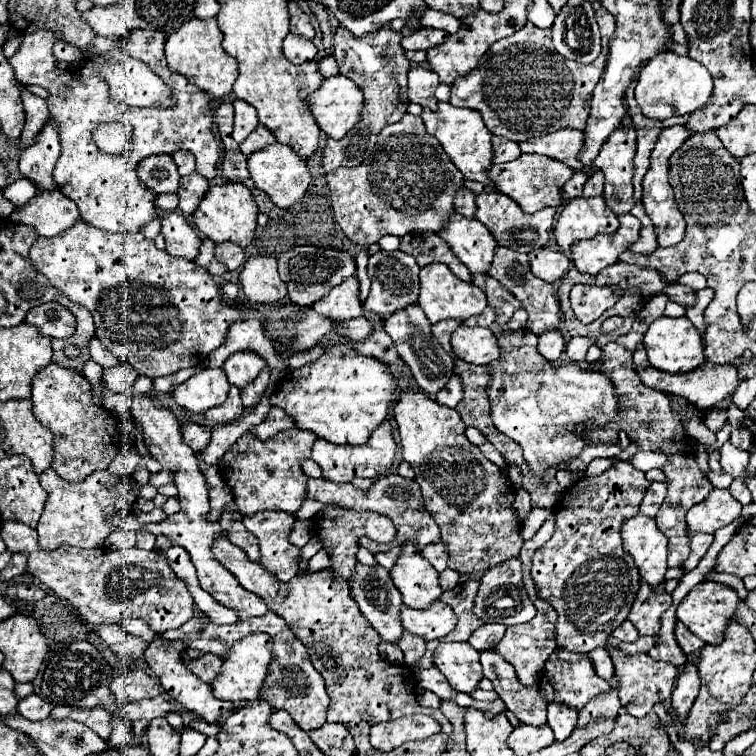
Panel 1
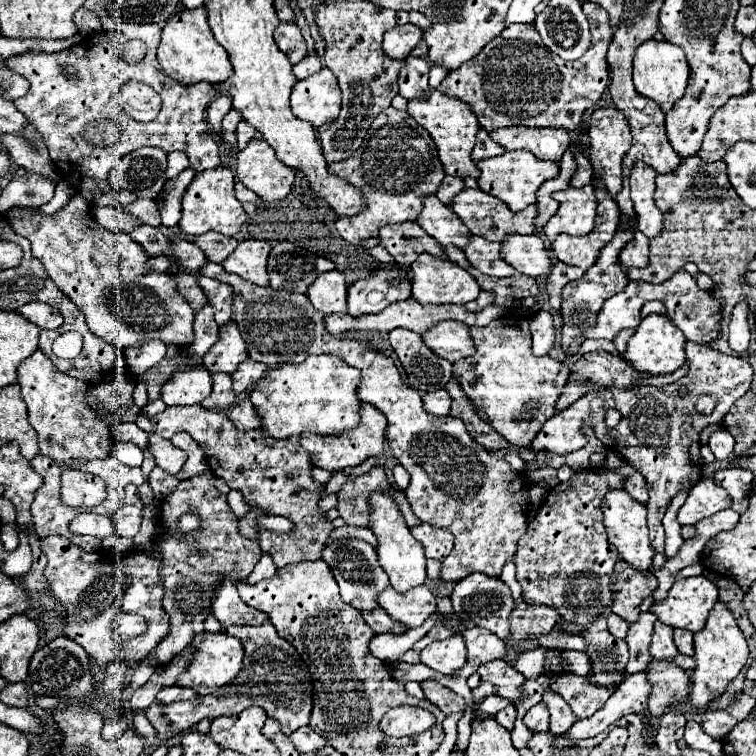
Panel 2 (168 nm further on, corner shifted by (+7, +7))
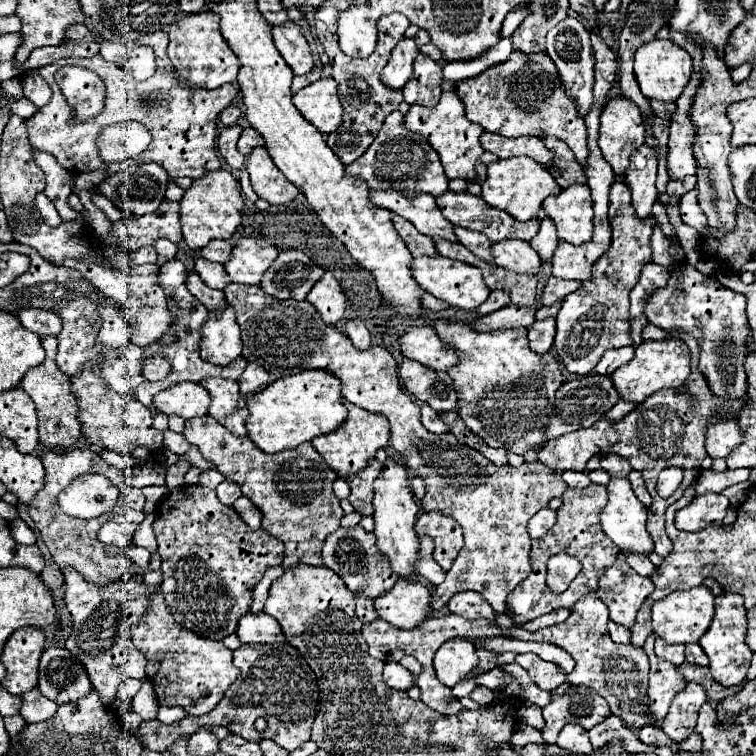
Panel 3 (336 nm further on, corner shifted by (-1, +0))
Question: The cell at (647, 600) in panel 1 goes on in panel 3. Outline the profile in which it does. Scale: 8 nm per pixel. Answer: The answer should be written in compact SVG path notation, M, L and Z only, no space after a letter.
M620 554L618 560L606 570L606 576L602 576L602 584L596 596L608 606L610 618L614 622L632 628L638 608L652 592L652 580L634 572L626 558Z

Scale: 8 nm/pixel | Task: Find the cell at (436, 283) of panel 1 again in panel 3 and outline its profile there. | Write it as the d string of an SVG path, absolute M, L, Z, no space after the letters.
M420 256L414 258L412 262L412 270L414 270L414 278L416 282L430 292L434 298L444 300L446 304L450 304L452 308L462 308L462 310L476 310L490 294L488 286L482 280L482 274L476 266L470 266L466 262L458 262L458 260L450 260L444 256L438 258L430 258L430 256Z

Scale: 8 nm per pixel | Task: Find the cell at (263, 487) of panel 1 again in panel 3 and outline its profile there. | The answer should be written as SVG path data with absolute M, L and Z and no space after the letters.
M208 414L186 420L182 434L220 474L226 476L226 480L236 482L242 494L260 508L262 528L284 544L284 570L296 568L298 564L322 566L322 544L326 536L340 528L344 512L340 500L332 492L336 472L326 462L320 462L320 456L310 442L304 442L294 450L266 454L248 440L248 436L230 434Z

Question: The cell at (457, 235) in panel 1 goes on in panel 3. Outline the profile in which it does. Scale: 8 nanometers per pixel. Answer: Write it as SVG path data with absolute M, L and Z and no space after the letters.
M370 190L370 200L376 206L388 208L390 212L400 214L402 218L412 222L418 232L430 238L444 238L444 240L456 242L454 224L442 216L436 204L436 198L430 194L418 196L414 200L406 200L406 196L394 190Z

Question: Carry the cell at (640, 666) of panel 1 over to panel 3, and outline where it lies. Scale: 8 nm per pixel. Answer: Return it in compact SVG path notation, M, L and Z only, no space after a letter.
M688 682L686 688L674 696L670 710L662 722L662 730L666 732L666 736L678 742L686 740L694 732L698 710L704 702L706 702L704 686Z

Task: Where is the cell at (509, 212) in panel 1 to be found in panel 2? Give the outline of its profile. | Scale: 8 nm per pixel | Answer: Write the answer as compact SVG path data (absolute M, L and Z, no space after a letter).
M462 189L458 193L458 197L448 205L458 217L460 221L470 229L470 233L474 235L480 235L480 237L486 237L488 241L504 241L506 239L506 233L520 233L520 235L526 235L526 233L534 233L534 217L536 217L536 205L528 205L524 211L520 213L512 213L504 201L500 201L498 197L494 195L488 195L488 193L482 193L480 189Z

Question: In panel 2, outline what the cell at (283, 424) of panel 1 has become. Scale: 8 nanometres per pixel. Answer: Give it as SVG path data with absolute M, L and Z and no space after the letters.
M242 399L238 405L234 405L228 411L228 417L234 423L234 427L240 431L250 431L260 427L260 417L256 415L256 409L252 407L250 399Z

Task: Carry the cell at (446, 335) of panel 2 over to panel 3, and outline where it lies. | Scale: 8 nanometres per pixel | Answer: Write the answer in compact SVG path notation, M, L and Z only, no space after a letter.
M414 326L400 338L400 350L406 358L436 370L448 370L460 362L458 350L442 342L432 326Z

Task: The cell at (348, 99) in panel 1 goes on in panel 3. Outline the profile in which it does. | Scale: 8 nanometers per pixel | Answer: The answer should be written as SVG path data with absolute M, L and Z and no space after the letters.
M320 78L302 88L298 94L294 94L294 106L322 134L334 132L340 126L344 114L334 78Z

